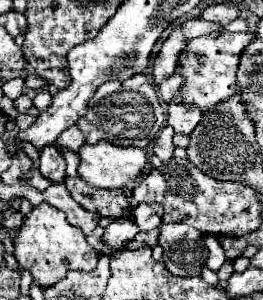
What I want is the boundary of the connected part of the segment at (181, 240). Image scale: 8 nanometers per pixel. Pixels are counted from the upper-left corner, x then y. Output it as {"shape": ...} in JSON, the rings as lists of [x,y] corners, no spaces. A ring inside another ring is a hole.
{"shape":[[[161,224],[159,246],[163,248],[163,264],[173,276],[201,276],[209,250],[199,230],[185,224]]]}

